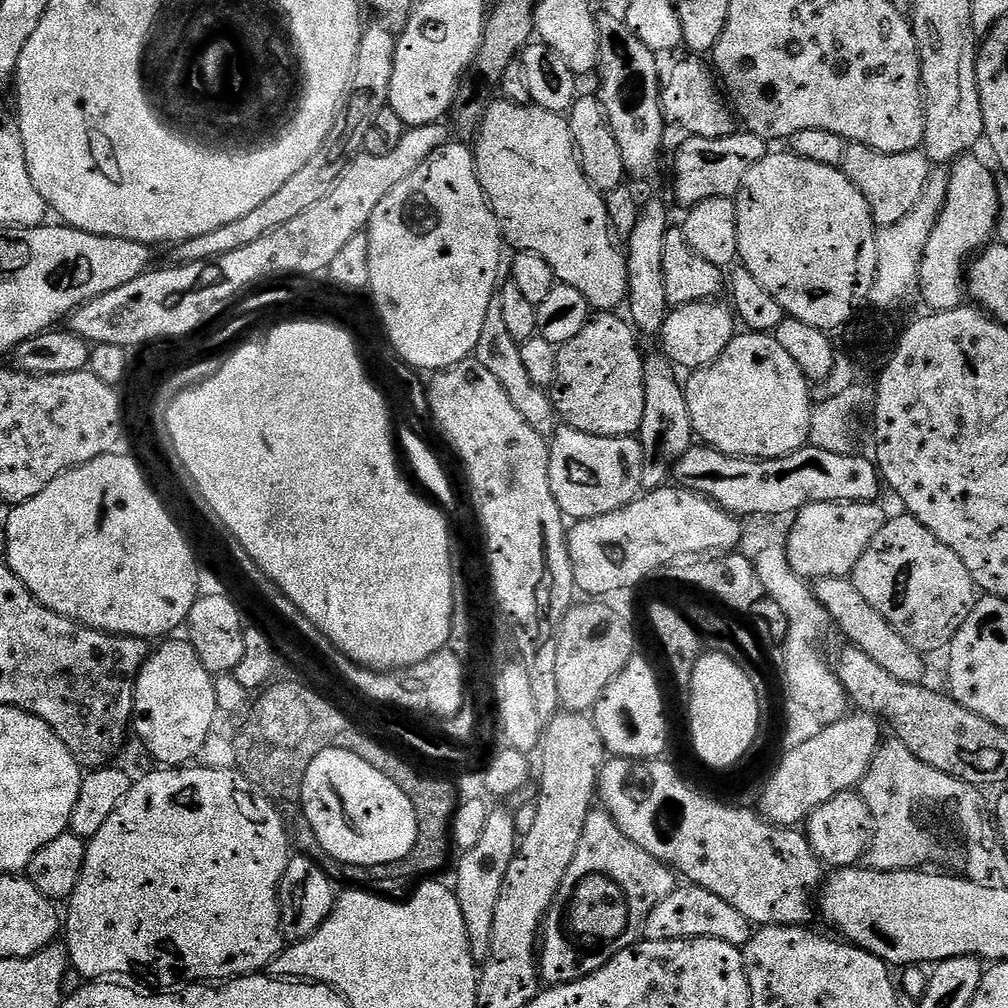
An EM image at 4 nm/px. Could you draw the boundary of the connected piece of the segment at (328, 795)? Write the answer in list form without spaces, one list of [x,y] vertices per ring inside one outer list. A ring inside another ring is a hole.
[[[347,746],[322,750],[310,762],[306,774],[298,784],[298,804],[304,807],[303,819],[314,826],[316,840],[322,842],[322,850],[340,864],[353,864],[359,868],[381,868],[412,855],[418,838],[416,808],[410,802],[407,792],[393,782],[392,777],[378,770],[359,756],[356,750]]]

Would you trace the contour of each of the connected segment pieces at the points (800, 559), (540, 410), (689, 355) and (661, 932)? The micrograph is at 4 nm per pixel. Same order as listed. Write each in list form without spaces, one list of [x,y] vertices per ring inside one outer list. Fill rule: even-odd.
[[[879,503],[870,504],[811,504],[795,513],[792,529],[786,535],[788,561],[793,572],[809,582],[835,576],[851,577],[862,554],[874,542],[878,530],[886,523]]]
[[[494,298],[490,302],[490,310],[486,310],[486,323],[482,325],[482,335],[478,338],[474,359],[482,366],[486,366],[486,370],[490,370],[494,378],[498,378],[498,383],[502,386],[502,390],[506,390],[510,402],[514,402],[518,414],[522,414],[522,418],[530,422],[530,426],[539,436],[548,438],[558,427],[556,406],[545,389],[534,386],[534,382],[530,382],[530,376],[526,374],[526,366],[522,363],[520,346],[521,344],[511,336],[510,329],[506,327],[506,321],[502,315],[502,302]]]
[[[719,299],[677,304],[671,309],[658,337],[659,347],[677,369],[695,370],[713,364],[738,335],[738,321],[733,309]]]
[[[677,886],[646,918],[643,939],[646,940],[697,940],[710,938],[730,942],[734,947],[743,949],[752,936],[754,926],[746,918],[746,914],[738,914],[730,902],[722,902],[718,894],[710,894],[710,890],[702,890],[695,886]]]

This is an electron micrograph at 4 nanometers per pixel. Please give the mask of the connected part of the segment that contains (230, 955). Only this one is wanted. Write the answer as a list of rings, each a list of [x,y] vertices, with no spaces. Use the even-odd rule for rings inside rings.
[[[164,766],[156,771],[160,772],[148,772],[133,783],[118,810],[114,810],[114,814],[106,818],[102,830],[87,841],[82,874],[78,878],[78,886],[74,886],[74,894],[66,901],[68,920],[66,916],[62,924],[62,940],[68,949],[71,967],[77,968],[88,982],[105,978],[132,978],[128,976],[141,972],[152,980],[165,980],[168,986],[227,982],[240,976],[263,973],[286,947],[284,931],[280,929],[280,883],[290,859],[290,841],[284,829],[281,809],[263,792],[253,788],[238,770]]]

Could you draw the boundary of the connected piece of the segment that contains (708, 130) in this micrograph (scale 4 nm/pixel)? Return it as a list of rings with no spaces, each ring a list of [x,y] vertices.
[[[688,59],[692,60],[684,60],[681,64],[674,65],[672,73],[669,76],[667,73],[666,79],[663,81],[662,91],[660,93],[660,105],[664,111],[665,121],[669,125],[677,124],[678,127],[685,128],[685,133],[688,136],[722,138],[723,136],[733,135],[737,131],[738,120],[734,115],[733,109],[730,107],[729,101],[726,99],[725,93],[722,91],[721,85],[718,83],[717,77],[714,75],[713,69],[707,63],[704,65],[700,61],[703,59]]]

